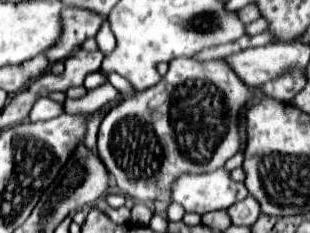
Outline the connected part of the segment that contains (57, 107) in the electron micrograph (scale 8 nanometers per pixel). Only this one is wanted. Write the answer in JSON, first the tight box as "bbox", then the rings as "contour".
{"bbox":[30,97,64,121],"contour":[[[40,97],[30,111],[30,121],[48,121],[62,113],[64,113],[64,103],[56,103],[48,97]]]}

